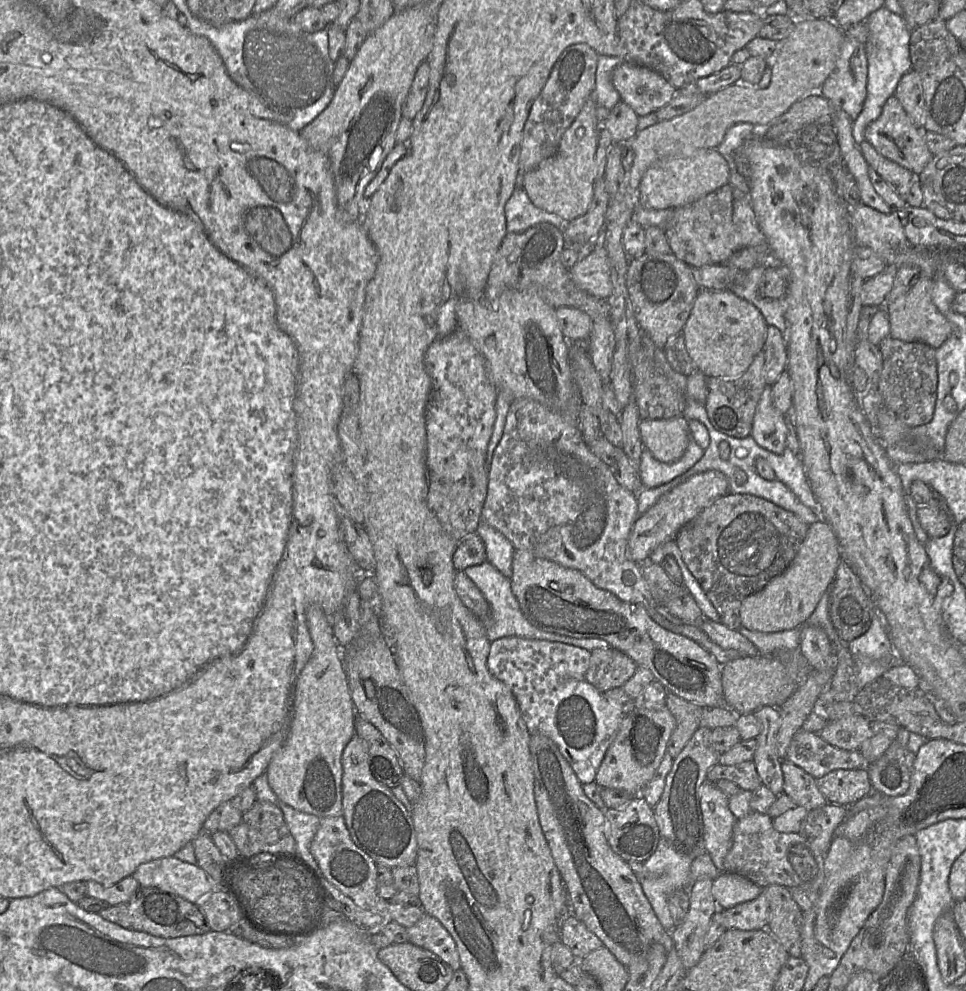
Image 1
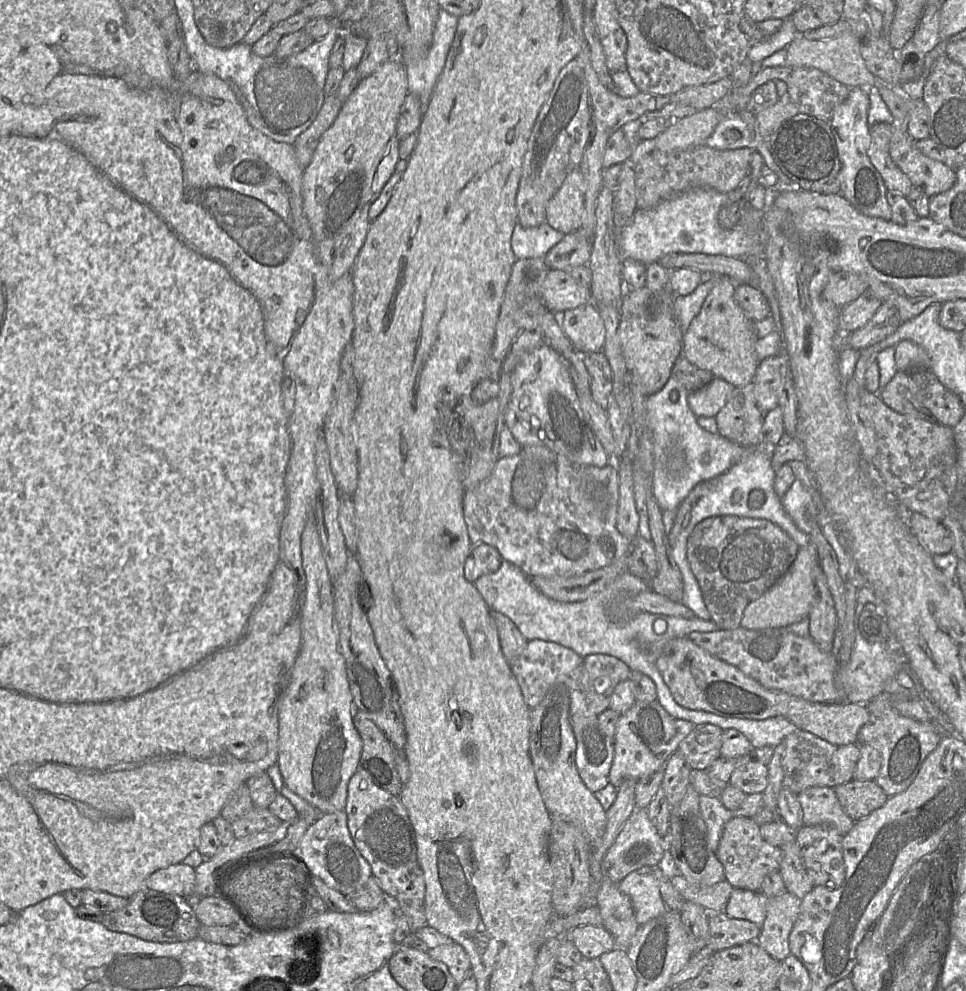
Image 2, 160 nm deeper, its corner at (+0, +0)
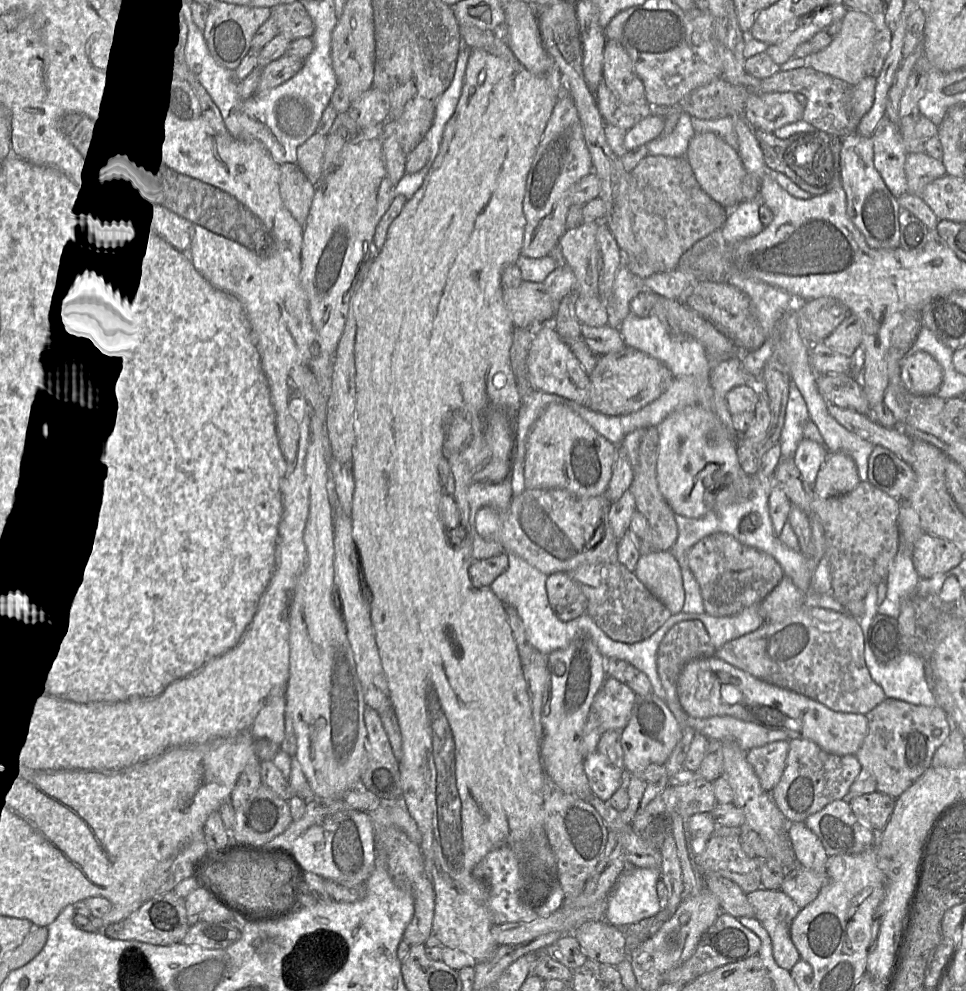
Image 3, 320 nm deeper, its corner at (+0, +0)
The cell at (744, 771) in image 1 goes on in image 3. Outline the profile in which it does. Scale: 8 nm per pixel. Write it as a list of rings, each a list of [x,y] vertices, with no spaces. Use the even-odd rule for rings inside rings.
[[[776,741],[746,752],[746,759],[757,775],[760,785],[771,792],[779,782],[786,766],[789,741]]]

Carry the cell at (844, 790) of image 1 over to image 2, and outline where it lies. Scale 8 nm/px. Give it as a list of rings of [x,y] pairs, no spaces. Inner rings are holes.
[[[852,779],[836,786],[834,792],[845,813],[854,821],[867,817],[882,807],[888,799],[874,780]]]

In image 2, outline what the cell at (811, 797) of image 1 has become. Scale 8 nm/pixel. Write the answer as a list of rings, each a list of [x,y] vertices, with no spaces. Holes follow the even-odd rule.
[[[813,786],[797,795],[803,812],[804,825],[829,825],[841,836],[847,834],[854,826],[855,821],[843,810],[833,788]]]

